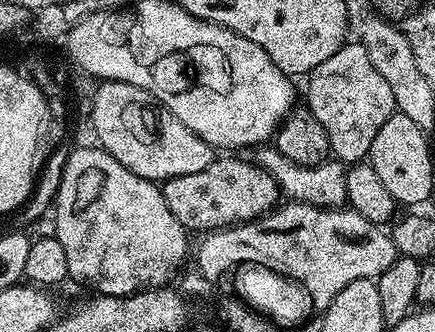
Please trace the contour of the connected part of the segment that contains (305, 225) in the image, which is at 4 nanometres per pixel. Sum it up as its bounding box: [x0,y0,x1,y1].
[195,201,398,312]

